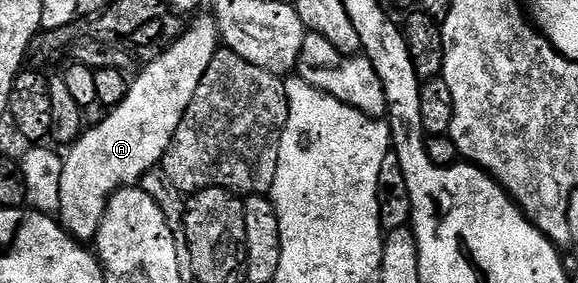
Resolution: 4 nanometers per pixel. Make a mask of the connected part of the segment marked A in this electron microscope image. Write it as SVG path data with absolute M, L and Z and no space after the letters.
M214 16L199 17L192 25L190 22L178 39L161 56L154 57L142 66L143 70L130 82L122 103L114 106L108 112L111 114L104 121L97 122L92 129L90 126L79 140L66 150L61 171L60 205L57 217L63 228L75 240L84 243L94 242L103 218L103 211L111 195L119 189L142 182L144 175L162 162L168 147L171 146L177 127L181 127L181 119L189 103L193 103L193 95L197 95L197 87L201 87L201 79L205 71L209 71L209 63L213 63L215 54L220 48L219 27Z

